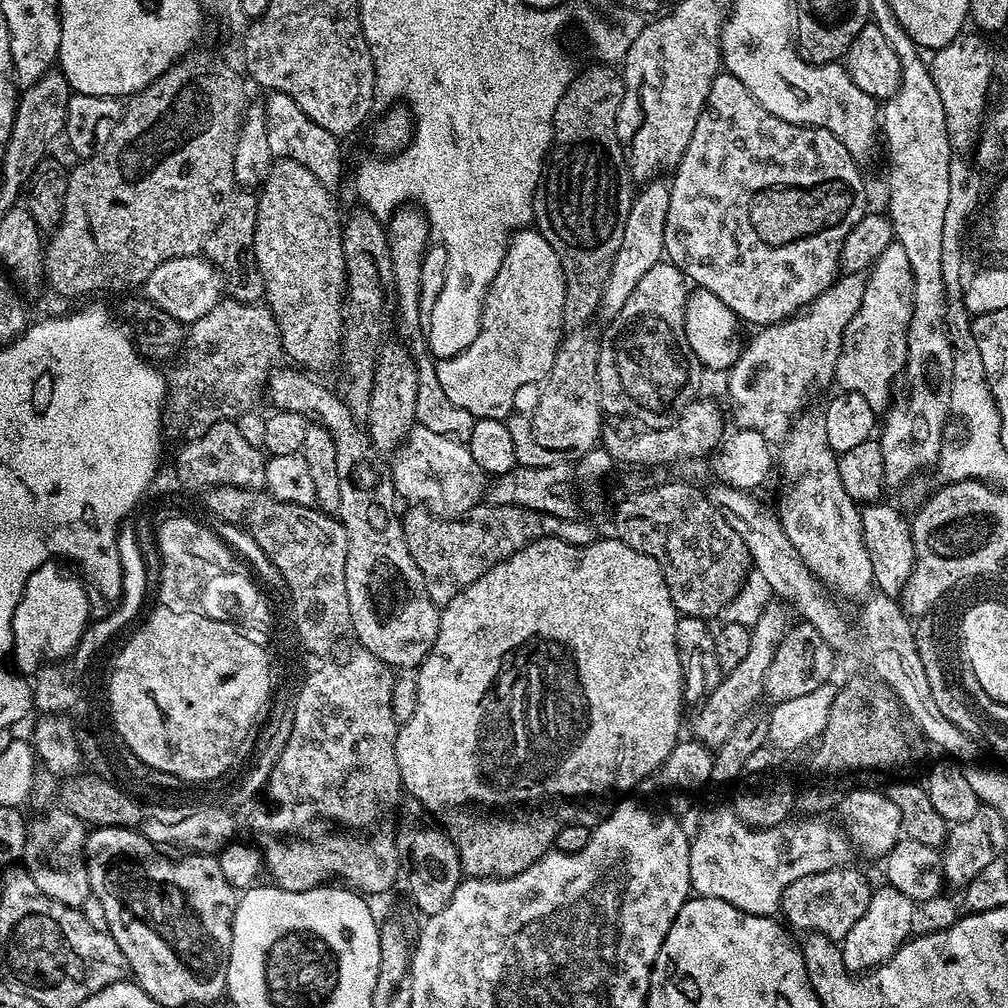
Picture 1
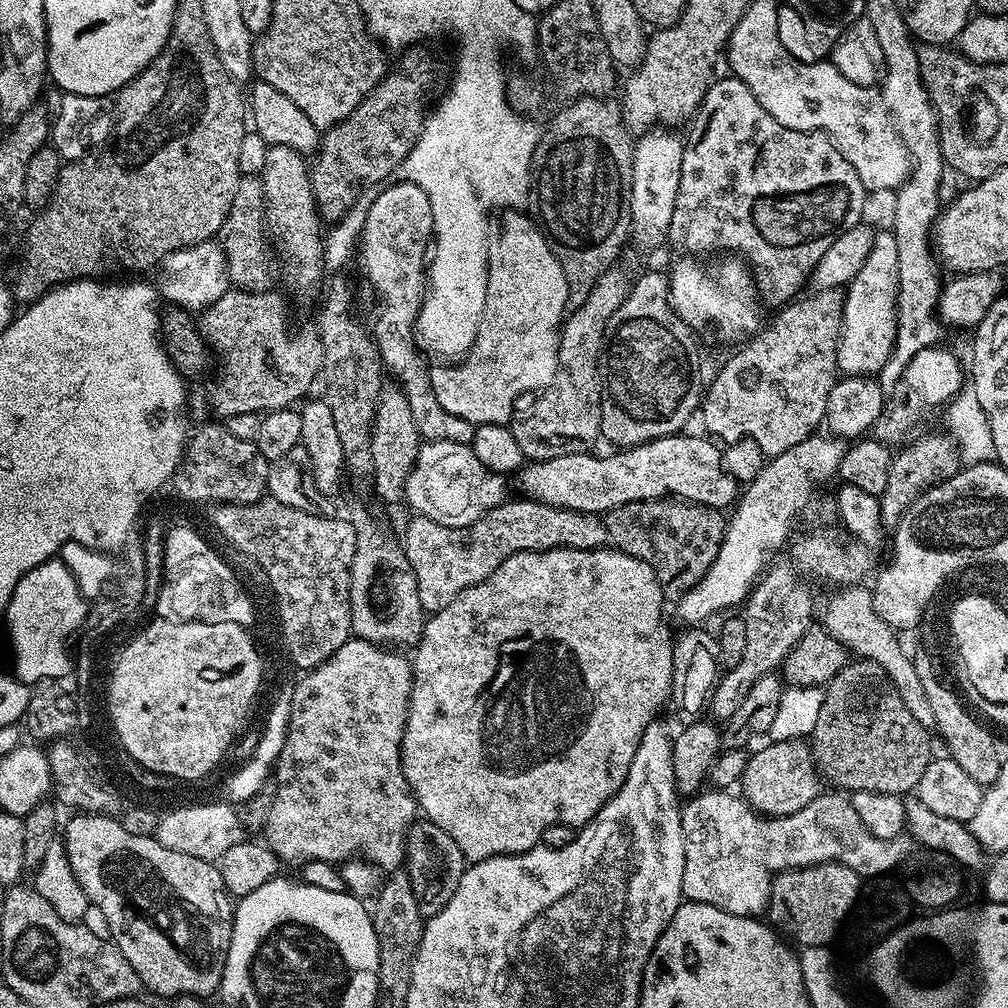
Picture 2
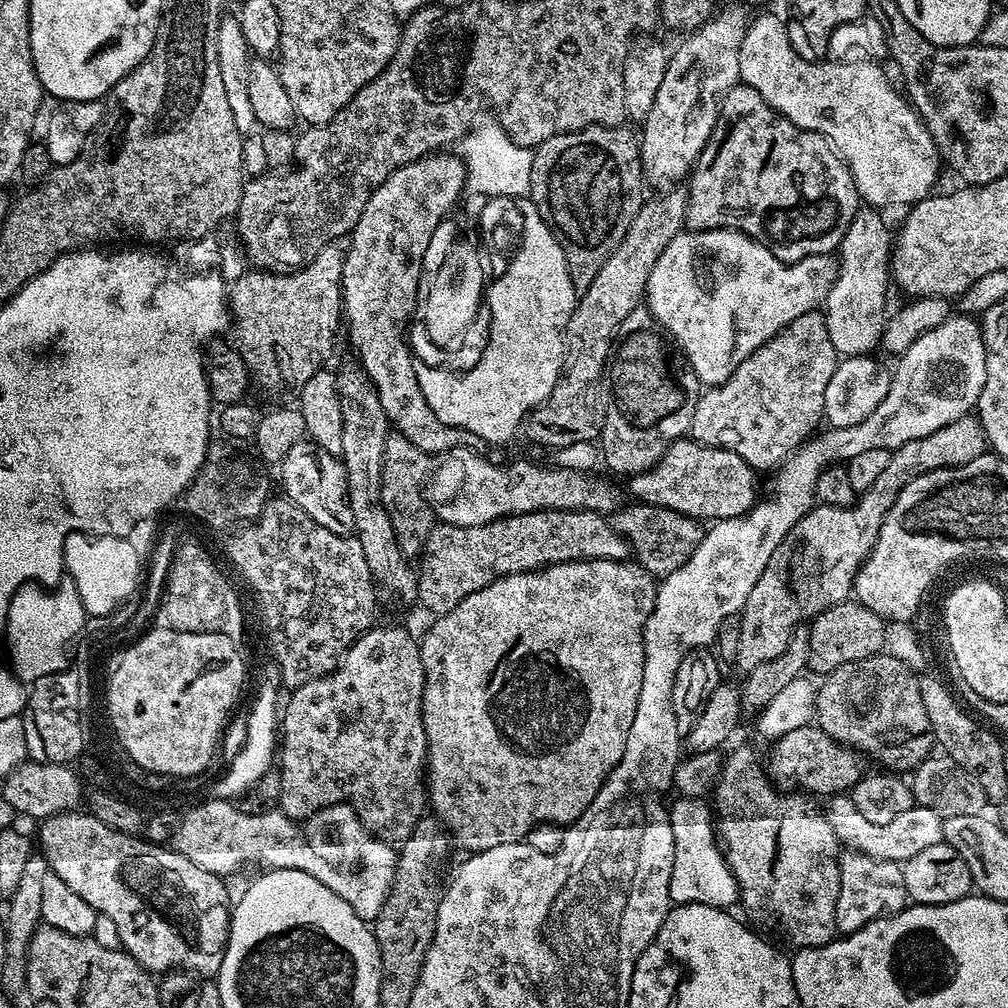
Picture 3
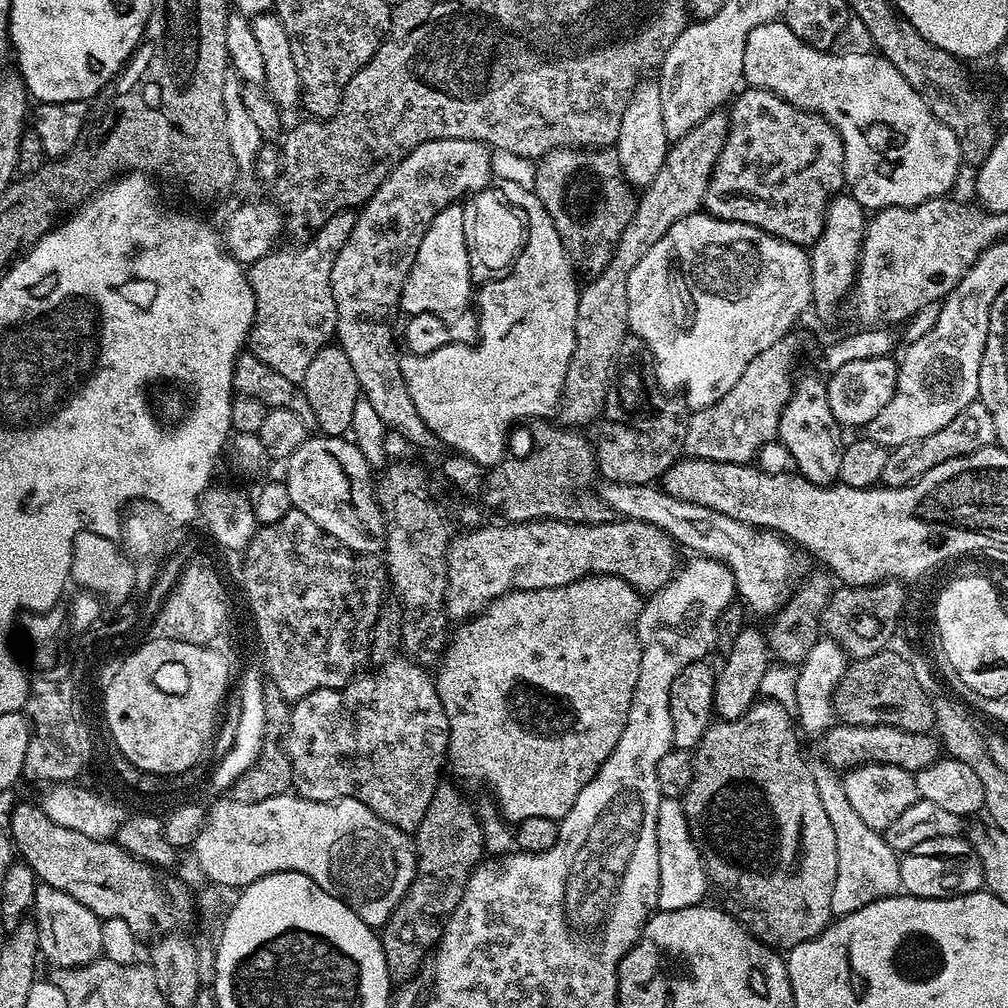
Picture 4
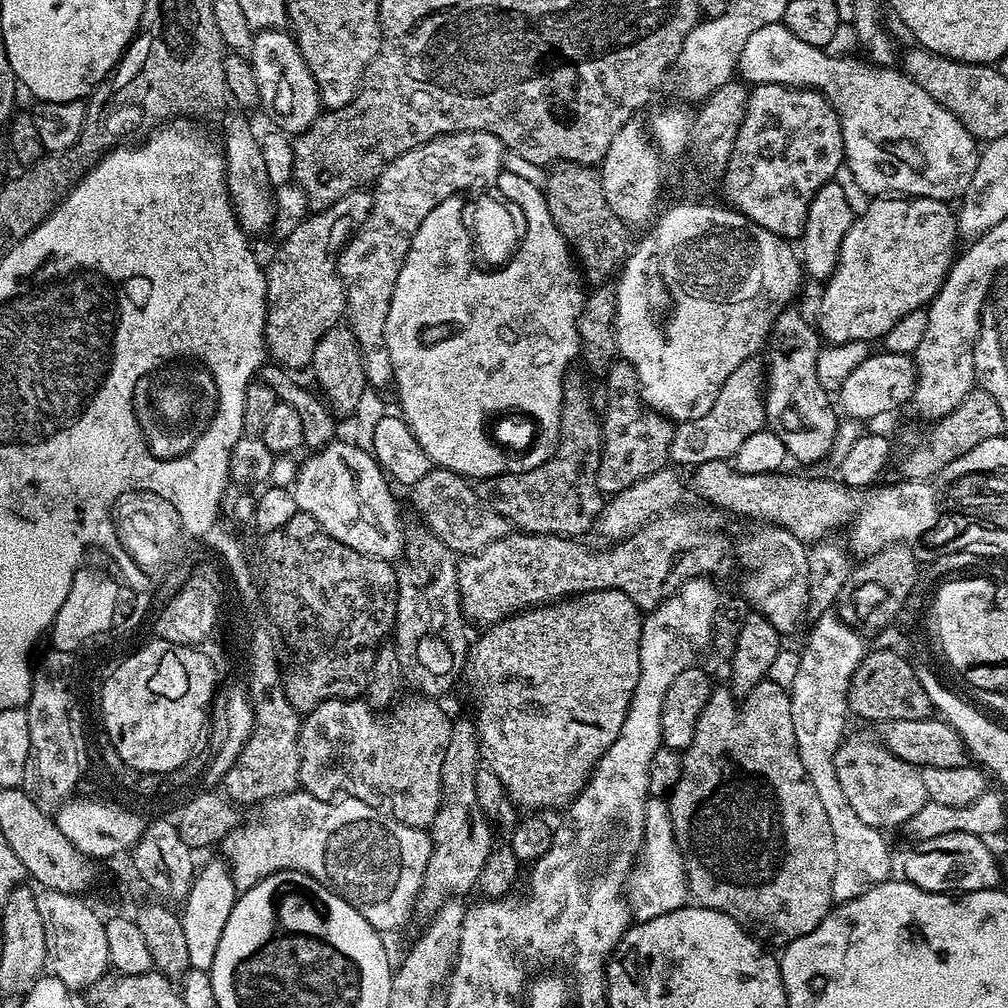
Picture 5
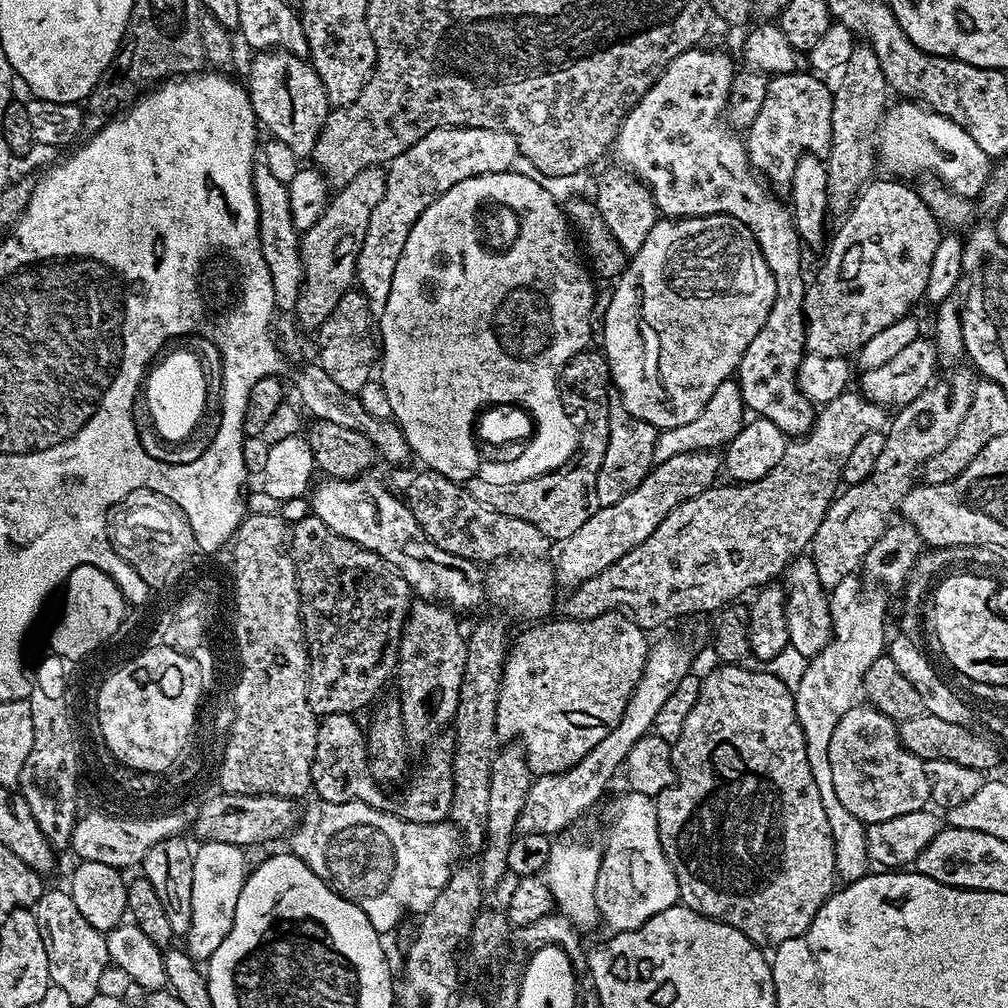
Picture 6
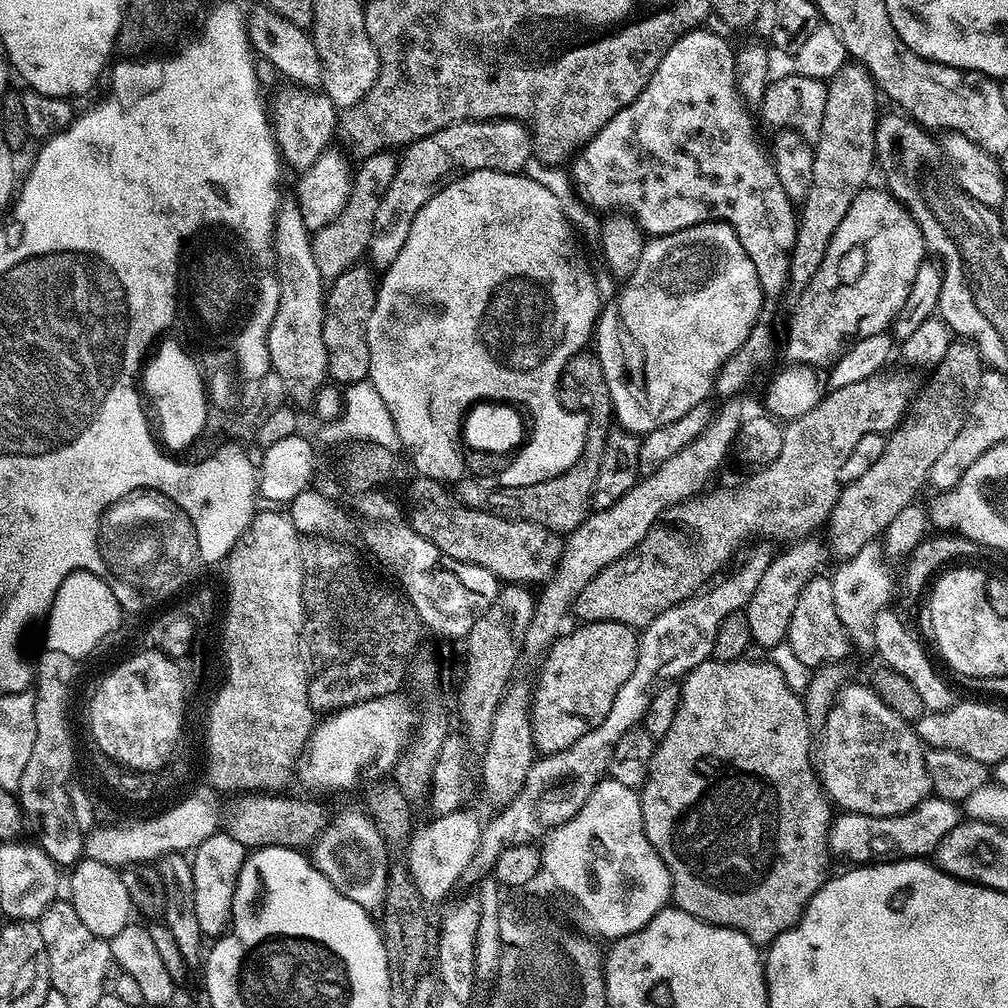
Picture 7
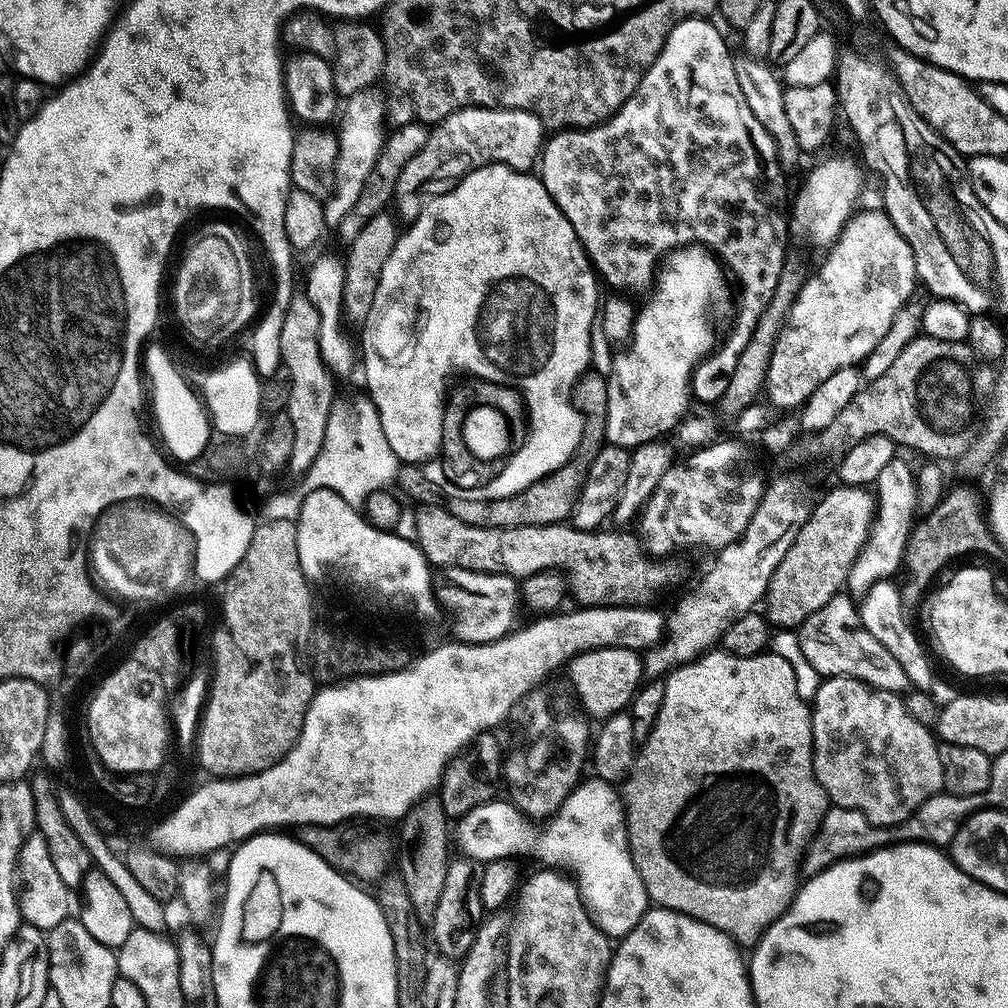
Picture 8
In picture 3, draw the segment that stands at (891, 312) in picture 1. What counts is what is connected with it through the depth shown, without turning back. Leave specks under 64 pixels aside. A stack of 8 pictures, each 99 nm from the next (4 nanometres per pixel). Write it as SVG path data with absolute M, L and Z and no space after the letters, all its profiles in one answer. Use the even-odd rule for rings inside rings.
M861 210L850 222L846 234L842 238L838 249L838 267L836 269L836 281L832 283L832 289L828 291L828 299L822 305L825 329L829 331L830 342L834 350L844 358L850 356L867 356L873 350L872 347L881 343L881 336L886 323L884 314L884 295L890 288L890 261L894 247L894 236L888 233L884 220L879 211Z

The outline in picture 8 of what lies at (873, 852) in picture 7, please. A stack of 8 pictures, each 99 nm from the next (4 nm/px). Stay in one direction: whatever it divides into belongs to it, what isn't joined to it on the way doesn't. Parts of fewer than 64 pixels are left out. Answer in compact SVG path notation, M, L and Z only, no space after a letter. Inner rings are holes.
M985 791L982 794L974 795L950 795L943 792L927 799L926 802L924 802L922 806L910 816L910 818L904 819L902 823L875 825L870 823L866 816L860 811L831 805L827 814L823 816L823 822L820 824L819 829L815 834L815 838L812 840L807 852L804 854L802 861L803 875L805 877L814 876L834 863L839 863L845 859L853 859L868 852L876 851L879 848L891 847L897 843L920 843L931 844L933 847L939 848L947 847L948 845L951 845L954 834L958 832L968 817L983 808L992 808L992 800L988 800L988 793Z

